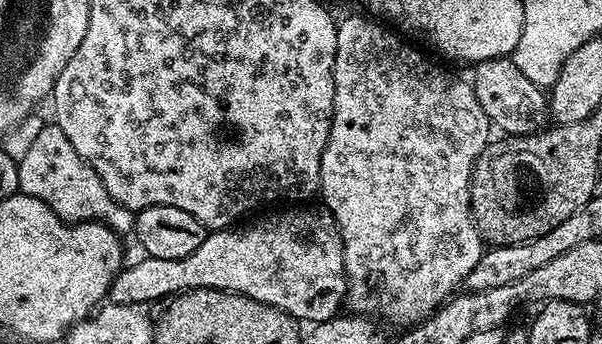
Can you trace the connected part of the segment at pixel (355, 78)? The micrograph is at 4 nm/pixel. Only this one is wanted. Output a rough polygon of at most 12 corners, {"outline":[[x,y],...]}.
{"outline":[[336,24],[322,204],[346,304],[410,327],[485,242],[470,84]]}

